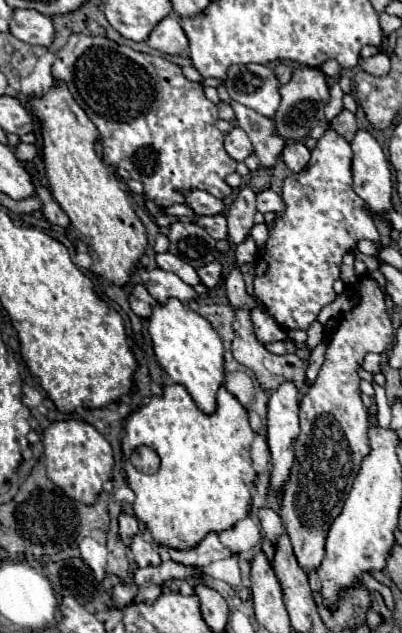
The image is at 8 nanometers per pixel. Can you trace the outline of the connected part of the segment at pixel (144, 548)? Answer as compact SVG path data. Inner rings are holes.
M138 533L132 537L132 543L128 547L128 553L132 553L134 561L138 563L138 567L146 567L146 565L158 565L160 563L160 555L156 553L154 545L144 541L144 537Z

